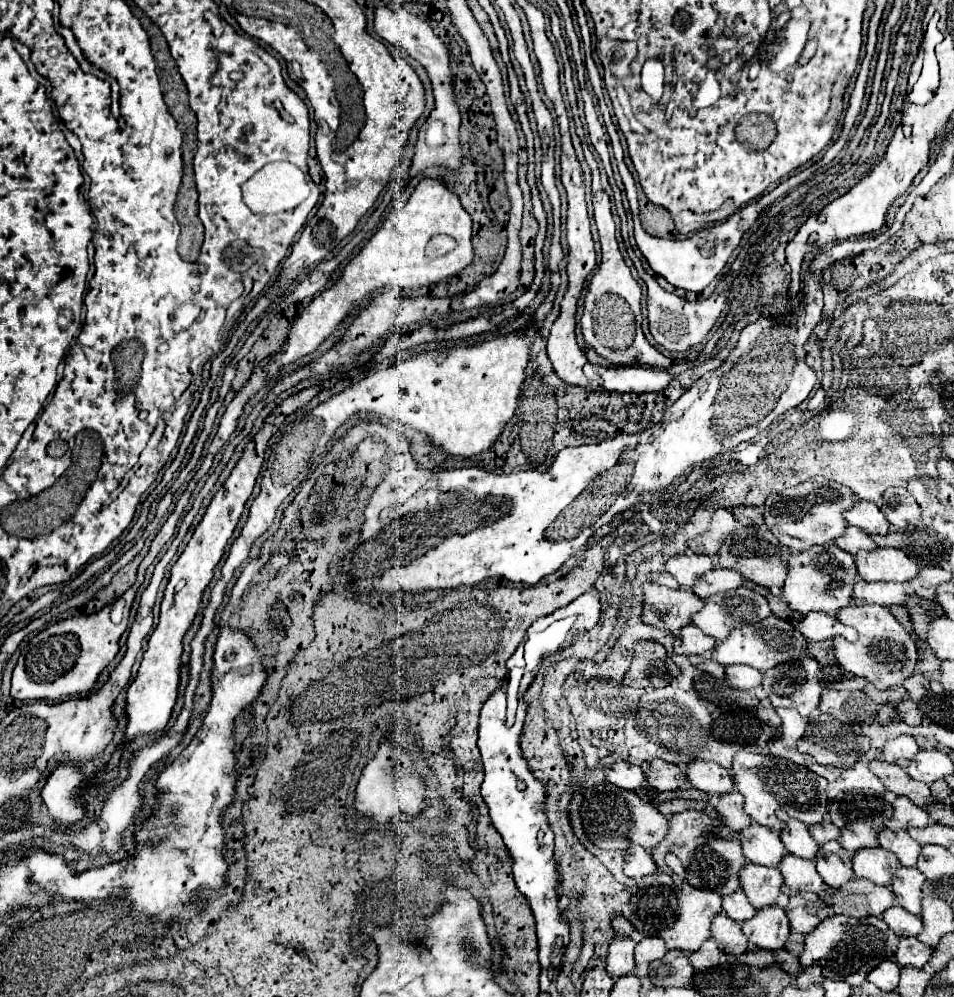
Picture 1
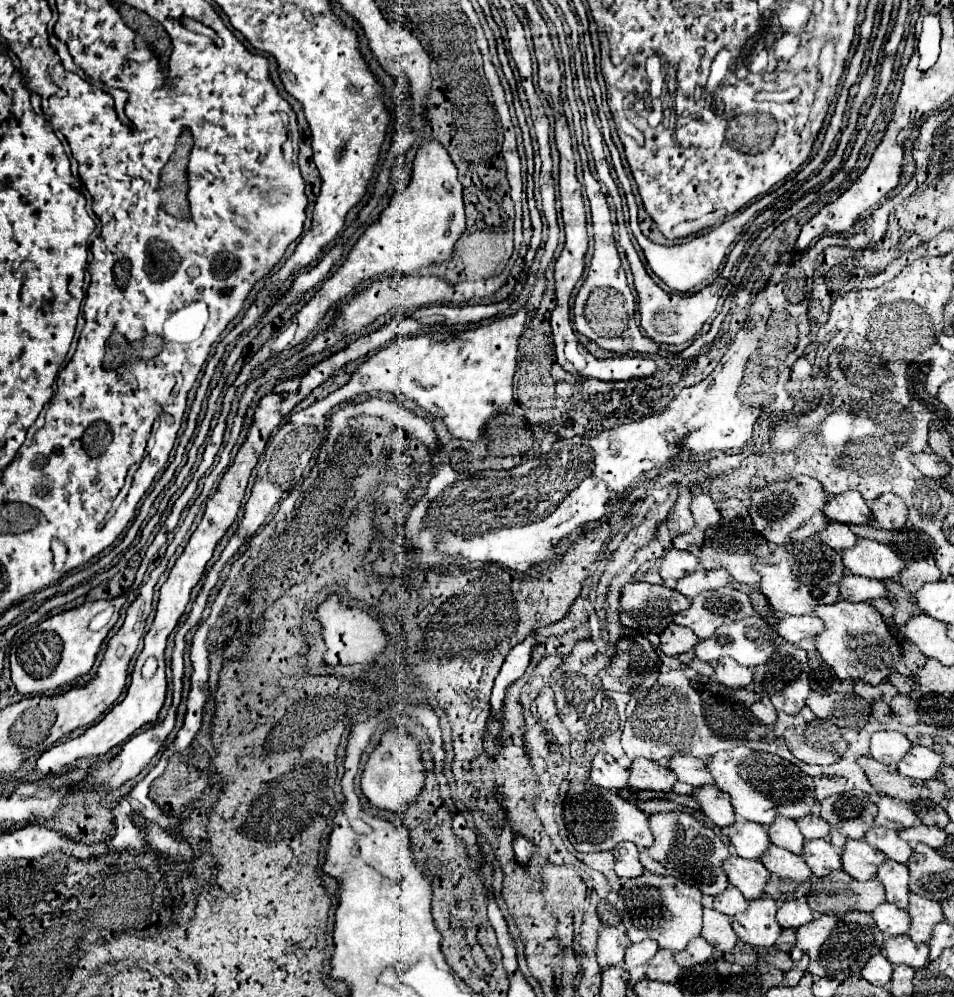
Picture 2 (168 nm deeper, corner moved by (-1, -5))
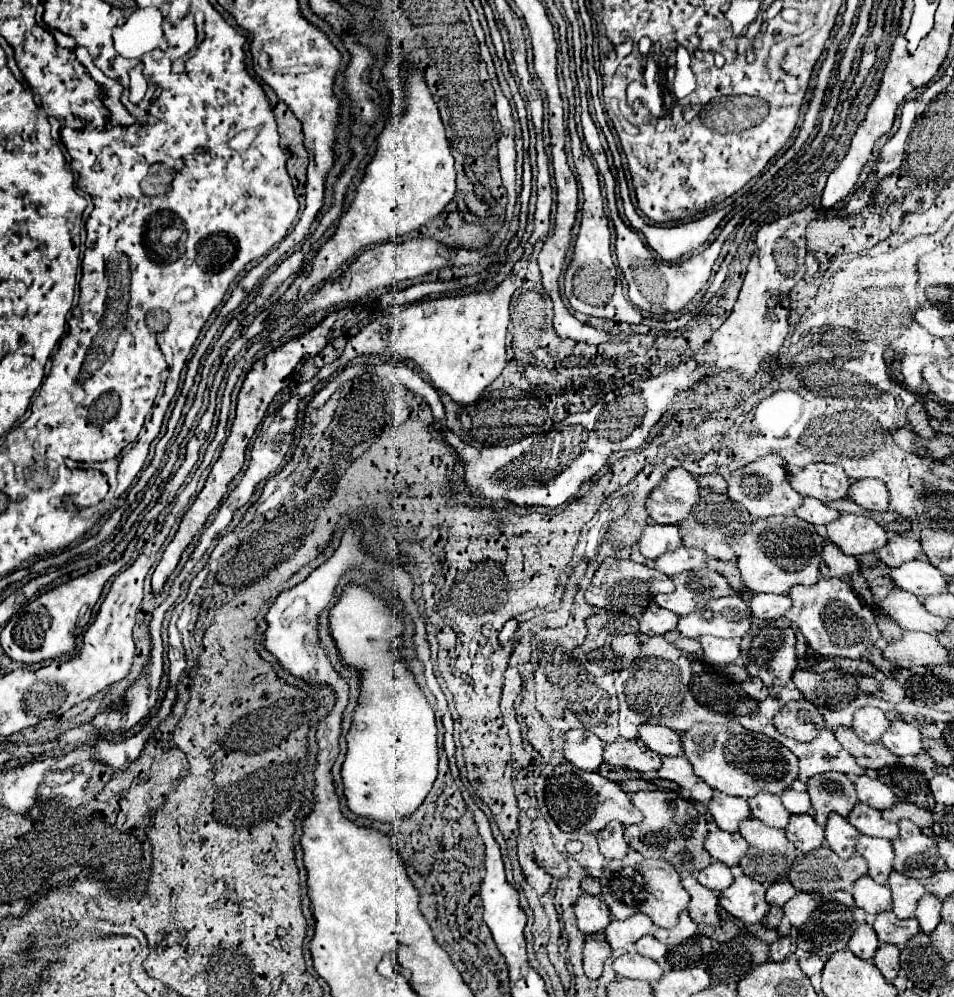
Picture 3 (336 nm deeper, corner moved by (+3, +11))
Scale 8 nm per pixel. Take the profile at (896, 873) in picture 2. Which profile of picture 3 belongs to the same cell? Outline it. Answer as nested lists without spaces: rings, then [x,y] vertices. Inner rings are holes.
[[[860,836],[856,842],[856,850],[866,858],[868,862],[868,876],[878,884],[888,884],[890,872],[894,870],[894,848],[890,840],[882,838],[868,838]]]

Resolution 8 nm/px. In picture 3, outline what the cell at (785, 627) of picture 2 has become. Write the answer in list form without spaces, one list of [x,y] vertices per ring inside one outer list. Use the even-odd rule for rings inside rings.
[[[754,594],[754,598],[750,600],[752,614],[764,620],[782,618],[790,608],[792,608],[792,600],[780,594]]]

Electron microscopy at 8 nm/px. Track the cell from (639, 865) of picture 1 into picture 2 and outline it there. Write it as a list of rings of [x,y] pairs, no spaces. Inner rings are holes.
[[[620,842],[614,848],[614,872],[620,878],[636,878],[644,872],[644,866],[638,860],[638,848],[632,842]]]

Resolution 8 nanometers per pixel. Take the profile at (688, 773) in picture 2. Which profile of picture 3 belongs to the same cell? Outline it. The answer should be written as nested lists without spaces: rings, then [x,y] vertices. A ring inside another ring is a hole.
[[[644,724],[640,728],[640,740],[660,756],[684,756],[680,734],[666,728],[666,726],[654,726]]]

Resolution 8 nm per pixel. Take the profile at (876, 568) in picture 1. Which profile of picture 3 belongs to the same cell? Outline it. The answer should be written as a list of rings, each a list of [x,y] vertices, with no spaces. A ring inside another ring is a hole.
[[[842,514],[838,520],[826,524],[828,540],[842,548],[848,556],[864,556],[888,544],[888,534],[872,518]]]

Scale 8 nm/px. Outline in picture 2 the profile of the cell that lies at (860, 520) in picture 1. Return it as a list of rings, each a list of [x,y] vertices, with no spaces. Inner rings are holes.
[[[856,490],[828,496],[828,504],[824,504],[824,516],[842,524],[872,524],[872,512]]]

